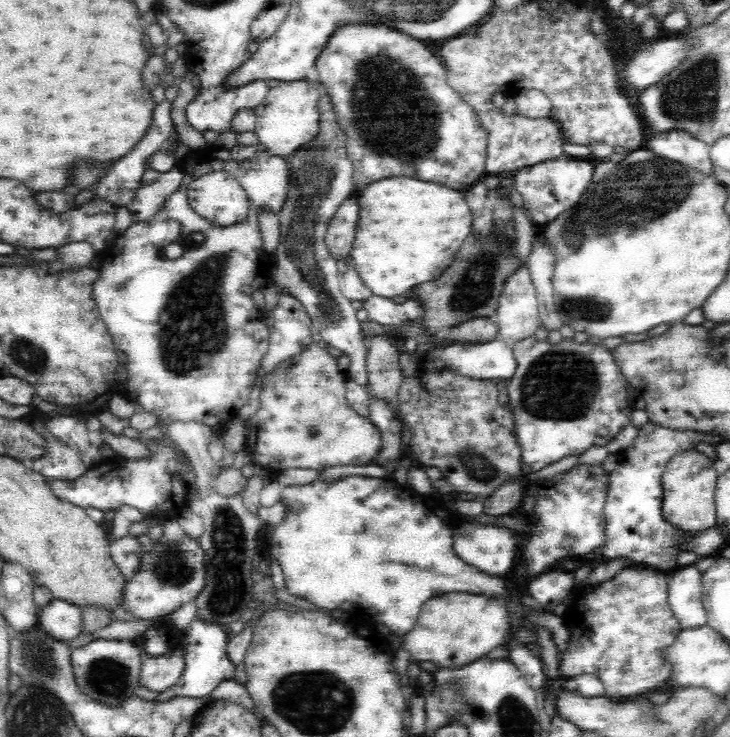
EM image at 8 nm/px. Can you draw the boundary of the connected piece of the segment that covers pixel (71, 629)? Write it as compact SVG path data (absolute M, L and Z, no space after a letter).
M53 599L47 606L39 608L37 617L39 627L48 636L69 641L80 634L82 616L80 607L62 599Z

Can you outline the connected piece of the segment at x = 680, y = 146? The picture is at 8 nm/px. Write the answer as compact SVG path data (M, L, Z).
M671 131L654 136L648 142L648 148L655 156L693 168L703 176L714 175L713 161L709 157L709 146L686 131Z

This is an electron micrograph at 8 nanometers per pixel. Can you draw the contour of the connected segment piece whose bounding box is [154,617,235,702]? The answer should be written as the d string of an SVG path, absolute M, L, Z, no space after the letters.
M194 617L183 629L160 627L167 631L171 650L181 652L185 663L178 682L158 693L155 702L166 702L177 697L204 698L209 696L222 681L234 679L235 666L228 660L228 654L226 654L226 642L228 642L226 627L220 623L204 621L200 617Z

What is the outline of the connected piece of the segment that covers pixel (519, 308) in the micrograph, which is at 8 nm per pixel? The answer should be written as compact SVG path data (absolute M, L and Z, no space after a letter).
M521 266L506 278L495 313L499 338L514 343L535 336L541 320L537 294L527 266Z

